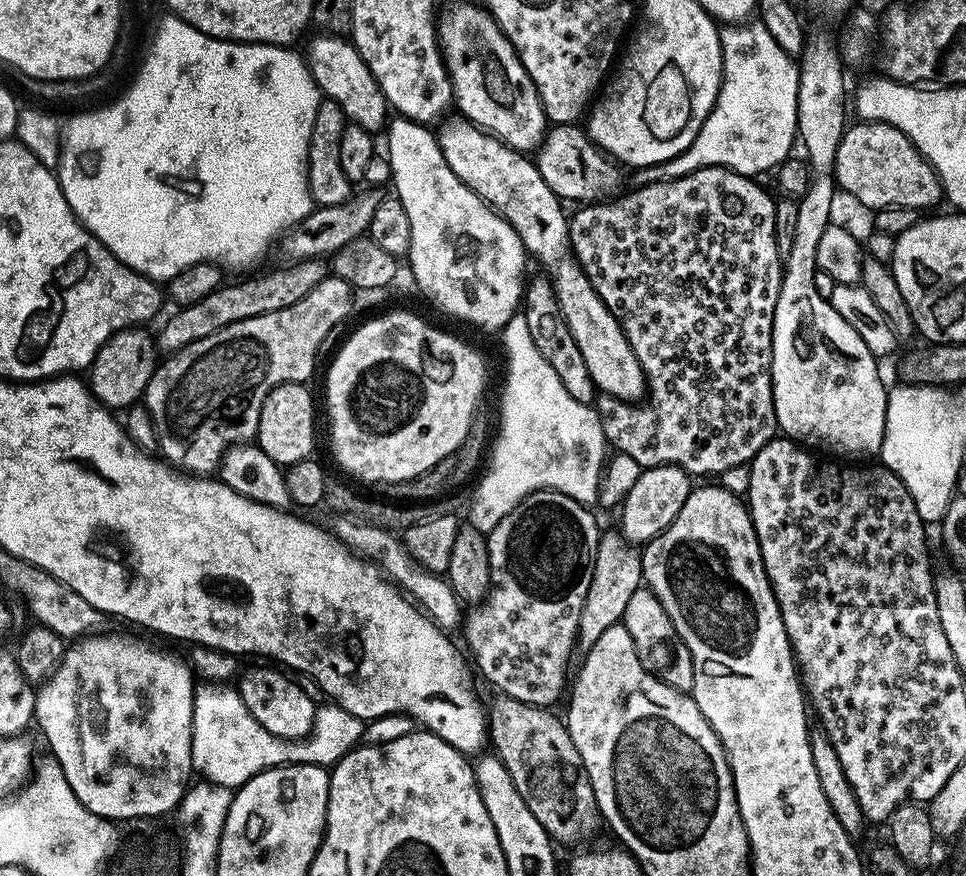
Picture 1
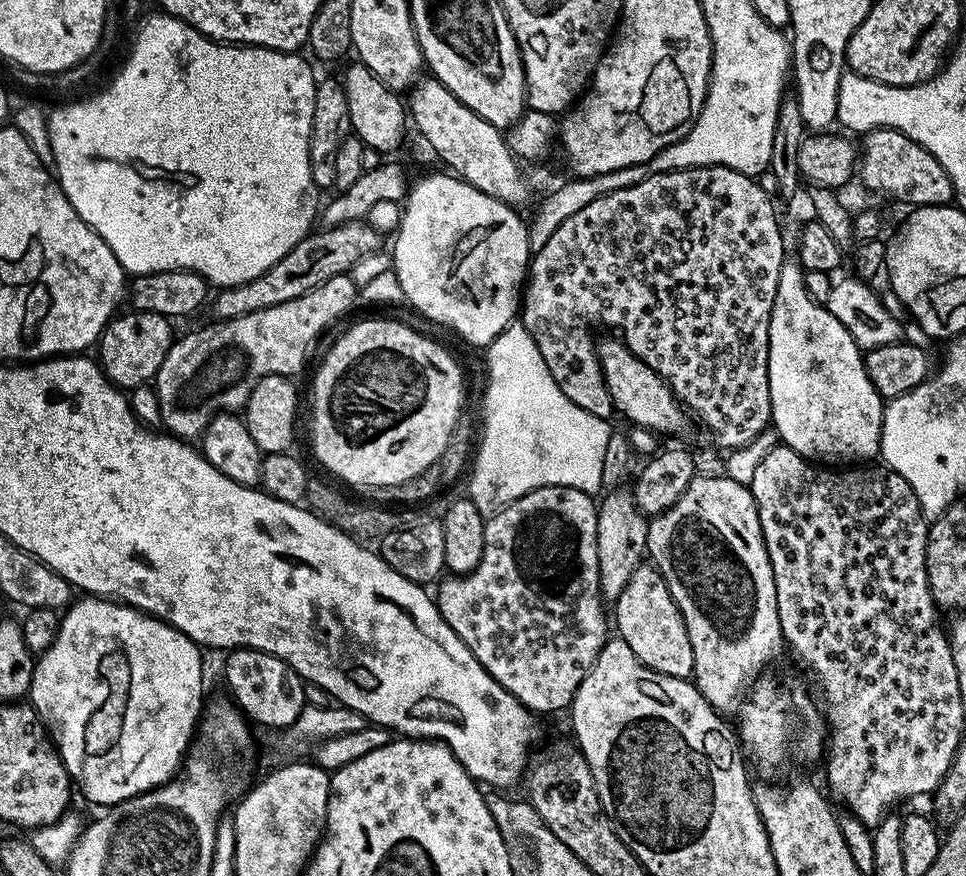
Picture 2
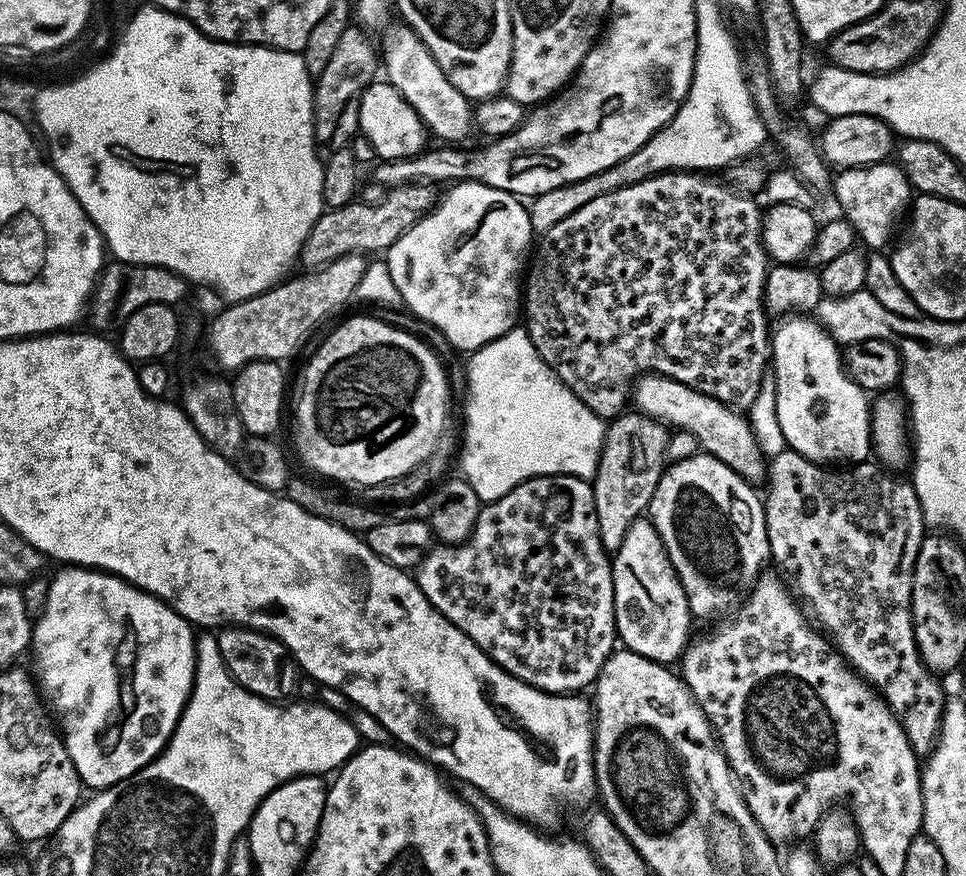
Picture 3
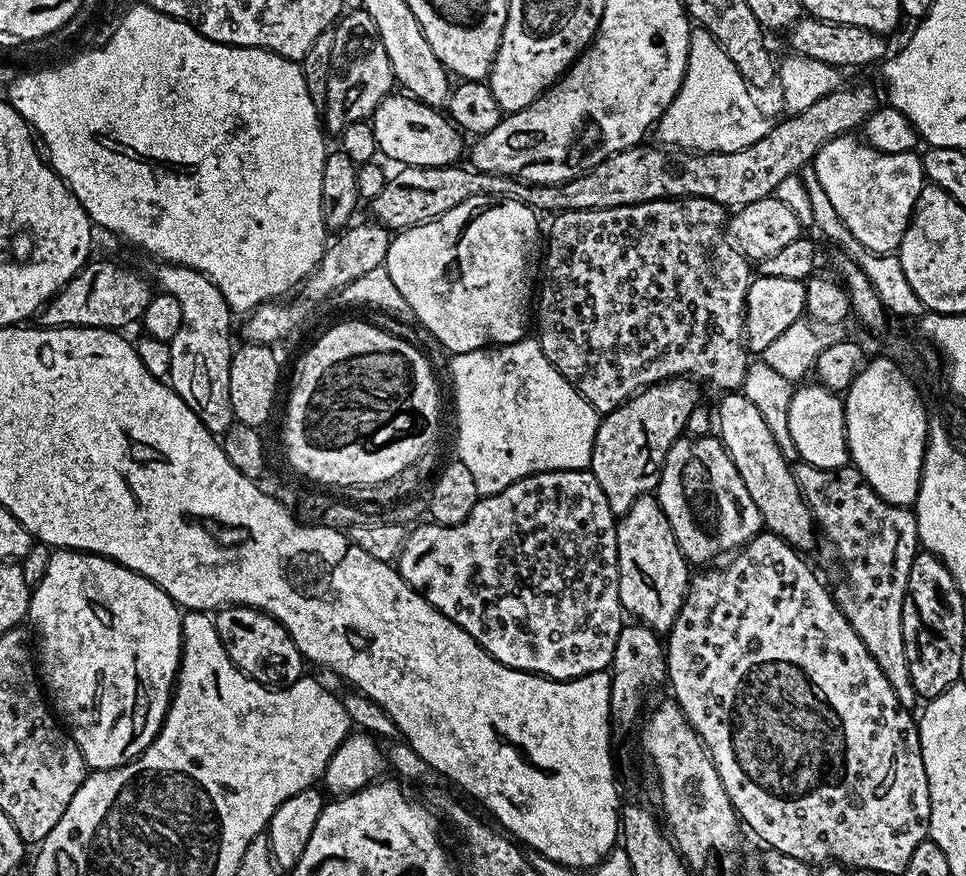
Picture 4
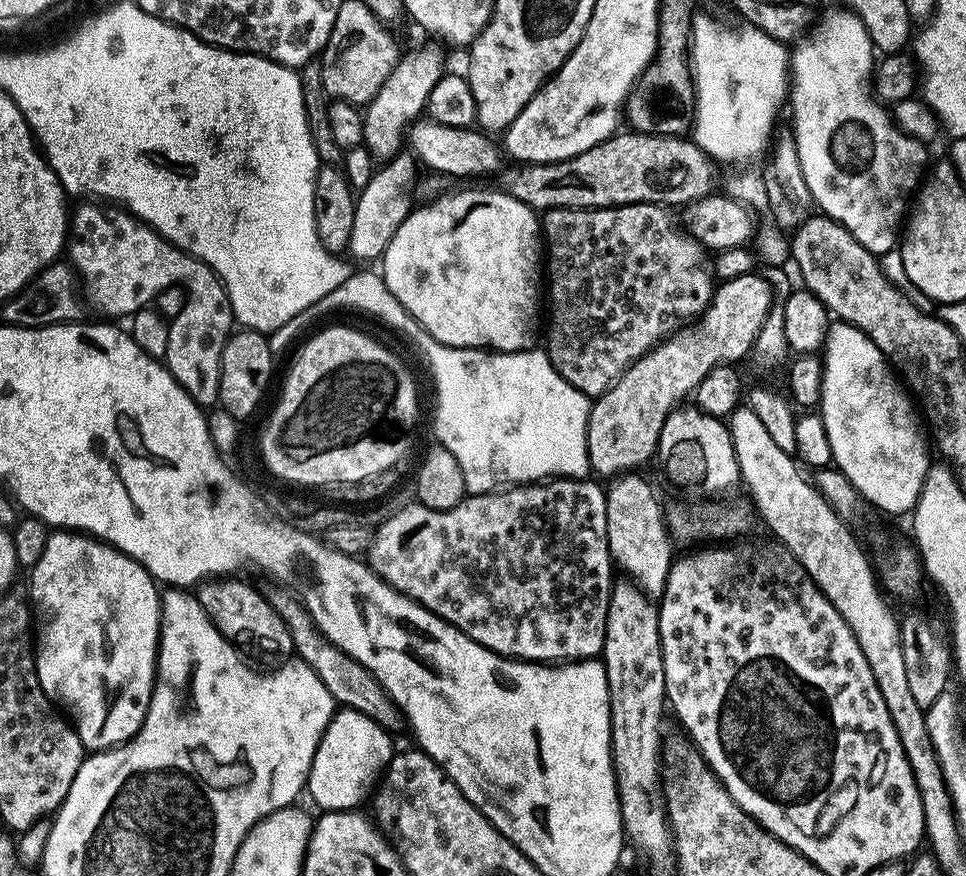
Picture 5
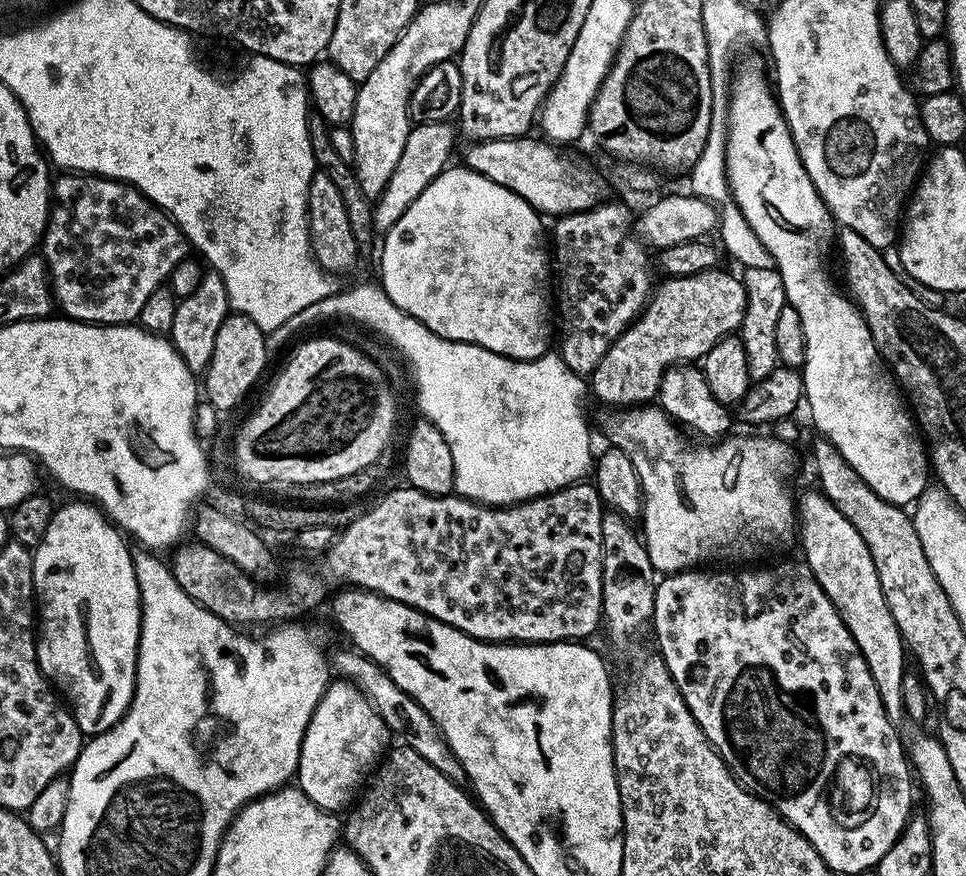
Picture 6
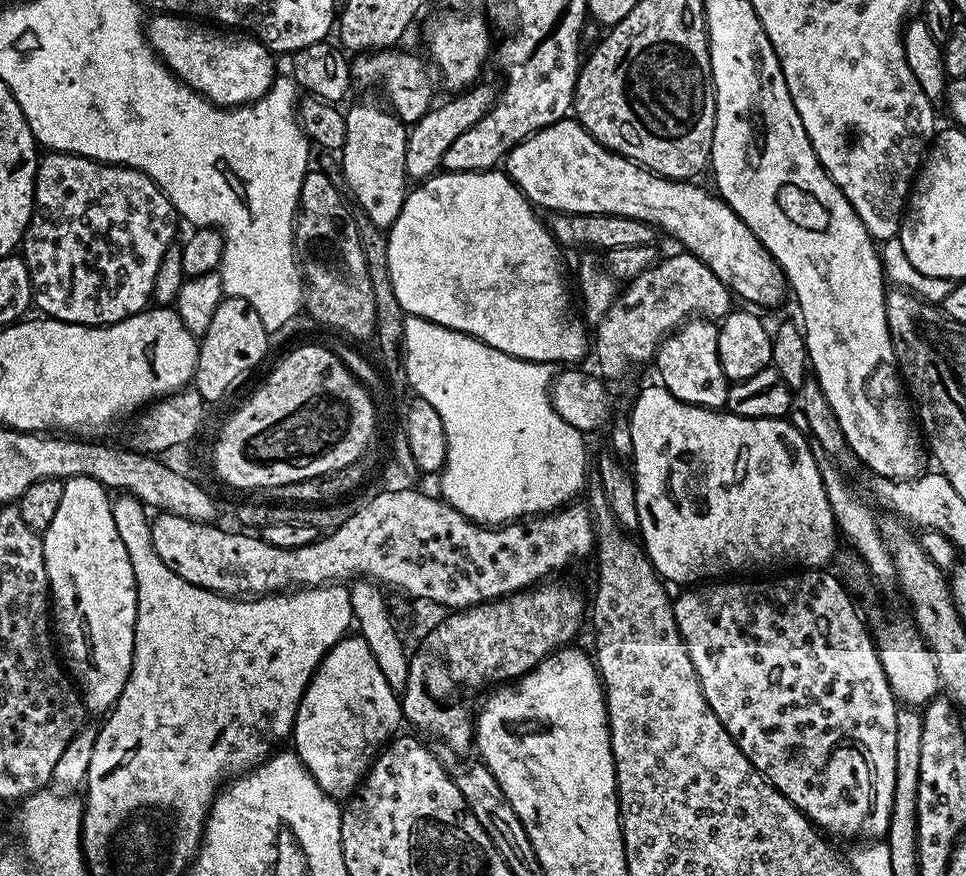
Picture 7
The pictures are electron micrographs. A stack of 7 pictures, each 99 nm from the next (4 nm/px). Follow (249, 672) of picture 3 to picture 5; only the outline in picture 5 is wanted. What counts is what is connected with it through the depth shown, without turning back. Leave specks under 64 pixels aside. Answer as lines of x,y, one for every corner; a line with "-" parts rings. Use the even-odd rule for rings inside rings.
212,578
199,585
194,595
200,601
202,610
210,617
216,629
241,653
249,652
260,660
276,660
272,662
289,659
293,650
286,622
278,618
278,610
270,606
263,591
259,592
258,589
236,579
240,578

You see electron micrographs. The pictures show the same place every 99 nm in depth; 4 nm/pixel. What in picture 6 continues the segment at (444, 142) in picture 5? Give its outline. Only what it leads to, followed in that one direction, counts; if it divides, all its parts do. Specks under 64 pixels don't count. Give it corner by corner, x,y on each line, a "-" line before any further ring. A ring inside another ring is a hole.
526,135
511,140
469,143
463,163
490,178
490,182
506,186
506,190
521,196
531,208
545,217
559,218
569,212
586,212
605,203
607,196
604,195
610,192
610,188
603,175
600,177
586,161
571,156
563,147
543,139
532,139
531,135

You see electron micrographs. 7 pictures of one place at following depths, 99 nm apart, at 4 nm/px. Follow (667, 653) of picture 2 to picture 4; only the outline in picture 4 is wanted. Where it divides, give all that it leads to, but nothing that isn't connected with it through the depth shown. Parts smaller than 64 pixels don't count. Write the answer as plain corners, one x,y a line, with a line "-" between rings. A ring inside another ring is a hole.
655,495
639,496
616,525
620,607
657,634
667,634
688,592
690,565

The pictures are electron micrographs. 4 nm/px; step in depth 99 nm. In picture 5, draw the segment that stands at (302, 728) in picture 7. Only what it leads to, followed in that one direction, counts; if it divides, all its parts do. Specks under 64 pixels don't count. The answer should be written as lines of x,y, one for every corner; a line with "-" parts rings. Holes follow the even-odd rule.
341,707
332,716
332,721
318,742
318,750
308,775
307,795
312,795
313,802
324,812
351,812
359,809
360,803
364,799
365,803
373,795
380,777
392,761
392,740
393,733
378,722
366,718
366,714

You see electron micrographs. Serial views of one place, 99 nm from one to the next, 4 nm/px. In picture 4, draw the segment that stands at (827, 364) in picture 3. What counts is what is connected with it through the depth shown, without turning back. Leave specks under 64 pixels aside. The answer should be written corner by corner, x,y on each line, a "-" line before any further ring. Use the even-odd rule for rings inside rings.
819,382
797,387
789,406
790,435
799,459
816,468
842,468
849,463
844,402
831,388

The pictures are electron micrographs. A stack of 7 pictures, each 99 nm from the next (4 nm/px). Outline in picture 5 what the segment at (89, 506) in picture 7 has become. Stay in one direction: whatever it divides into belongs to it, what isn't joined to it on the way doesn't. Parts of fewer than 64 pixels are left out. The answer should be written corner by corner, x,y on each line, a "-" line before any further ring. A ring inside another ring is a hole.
56,530
49,535
46,550
42,552
42,558
30,569
30,576
32,576
30,611
34,617
34,655
38,682
42,686
42,690
57,709
62,710
63,715
76,729
80,741
84,743
85,749
89,753
102,752
106,748
116,748
118,745
126,743
138,734
148,713
152,691
156,685
156,652
160,649
160,602
162,599
162,592
157,581
152,579
152,575
140,565
138,560
131,560
125,552
119,552
111,544
82,532
67,530

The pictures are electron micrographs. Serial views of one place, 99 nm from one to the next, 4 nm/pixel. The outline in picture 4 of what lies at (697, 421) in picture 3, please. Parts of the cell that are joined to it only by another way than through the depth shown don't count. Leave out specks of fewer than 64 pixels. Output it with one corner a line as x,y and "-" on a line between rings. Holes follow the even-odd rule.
732,390
721,396
724,397
721,398
720,405
714,408
718,439
728,451
728,457
734,462
746,490
750,490
750,498
754,498
754,506
758,506
763,527
775,536
781,536
797,550
814,547
816,536
818,540
818,525
812,509
800,493
795,471
779,449
766,419
762,418
761,411
753,402
739,391

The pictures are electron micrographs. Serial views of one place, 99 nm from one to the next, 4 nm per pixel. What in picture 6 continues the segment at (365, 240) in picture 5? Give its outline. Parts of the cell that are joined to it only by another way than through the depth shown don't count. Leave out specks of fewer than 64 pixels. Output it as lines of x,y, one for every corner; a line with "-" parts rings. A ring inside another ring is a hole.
430,121
428,123
413,123
408,130
406,146
402,149
402,158
398,158
398,166
394,166
394,174
390,174
390,182
386,182
384,193
375,201
372,209
372,227
377,233
383,234
406,214
410,202
438,178
438,174
449,167
452,147
456,144
458,132
451,123

